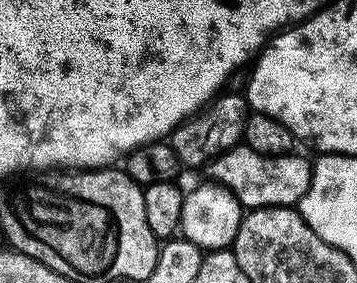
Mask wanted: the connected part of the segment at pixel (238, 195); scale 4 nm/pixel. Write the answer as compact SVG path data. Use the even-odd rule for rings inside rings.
M237 144L231 150L207 163L206 171L213 183L223 187L240 202L241 207L263 210L270 206L295 207L310 188L312 162L299 158L296 152L280 154L277 158L262 156L250 147Z

